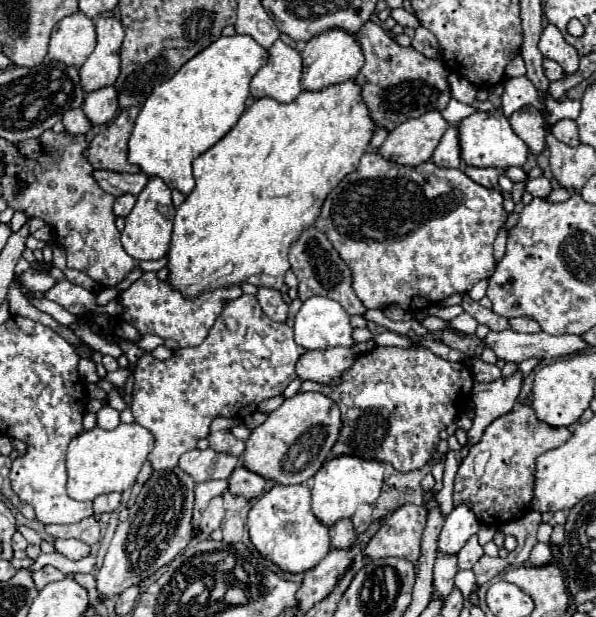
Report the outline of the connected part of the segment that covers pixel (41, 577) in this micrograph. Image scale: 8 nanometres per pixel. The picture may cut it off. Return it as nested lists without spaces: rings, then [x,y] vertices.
[[[47,565],[47,567],[43,567],[43,569],[39,569],[39,571],[33,573],[33,581],[35,581],[35,587],[37,587],[37,589],[43,589],[47,583],[59,581],[59,579],[63,579],[63,577],[65,577],[65,575],[63,575],[59,569],[51,567],[51,565]]]

